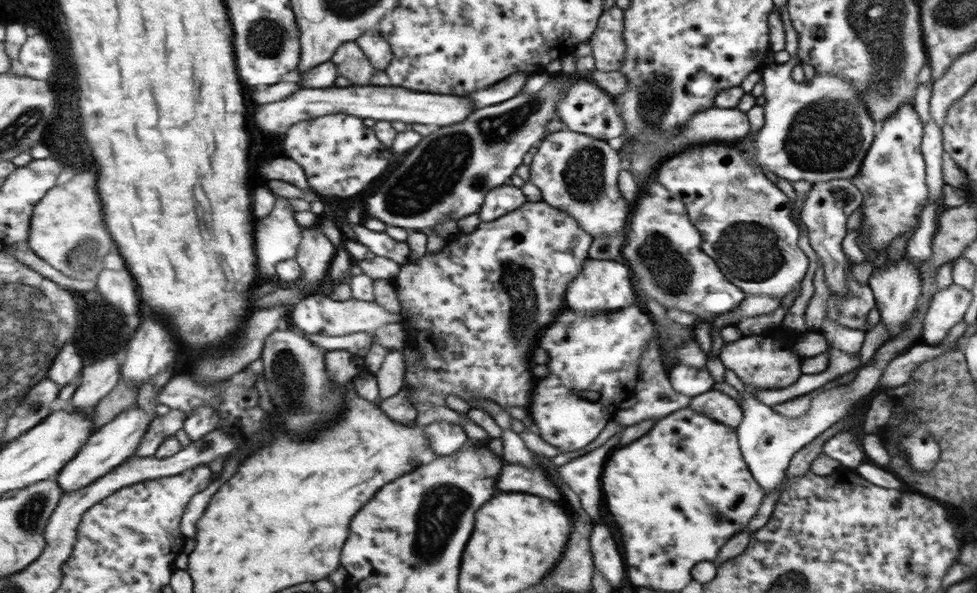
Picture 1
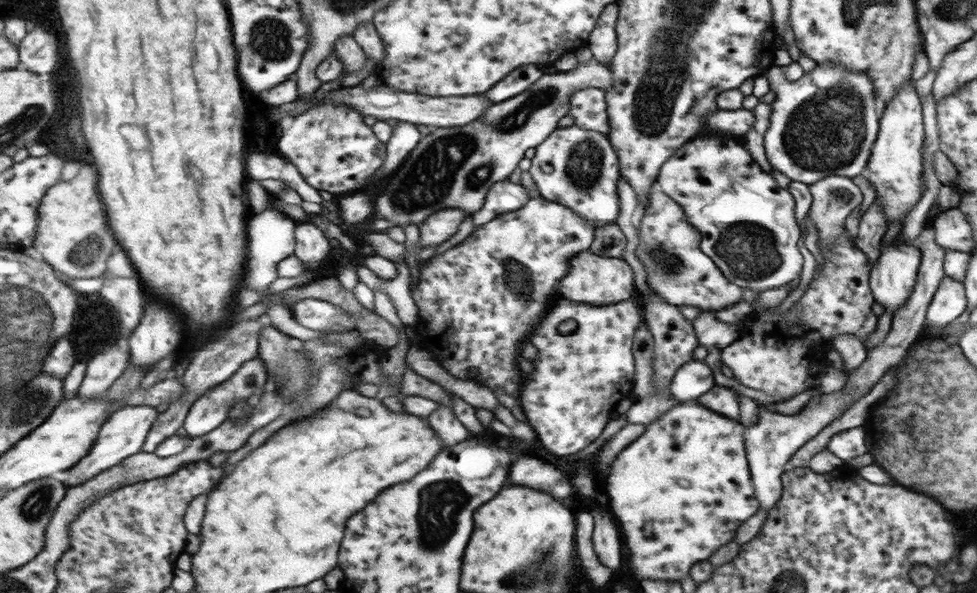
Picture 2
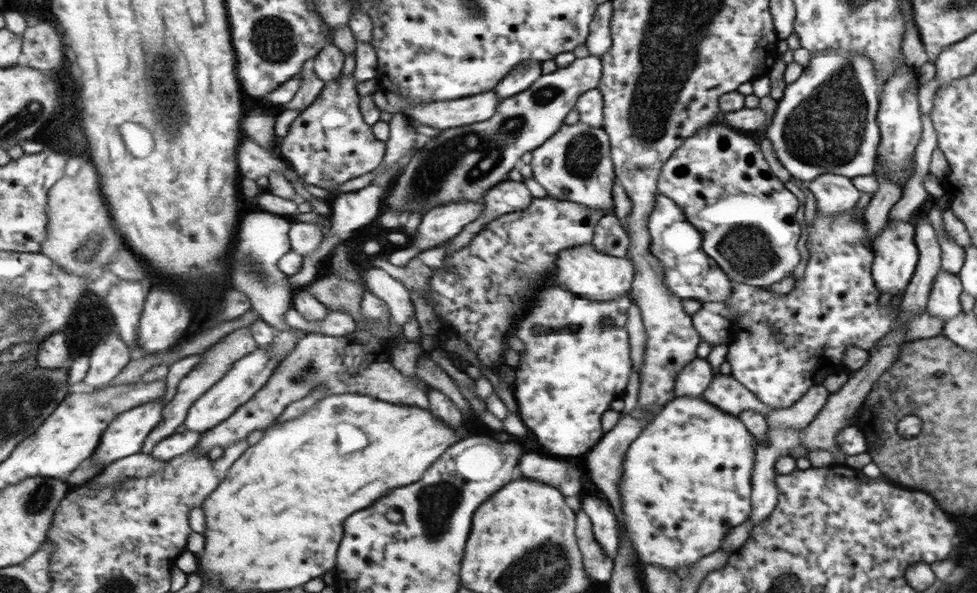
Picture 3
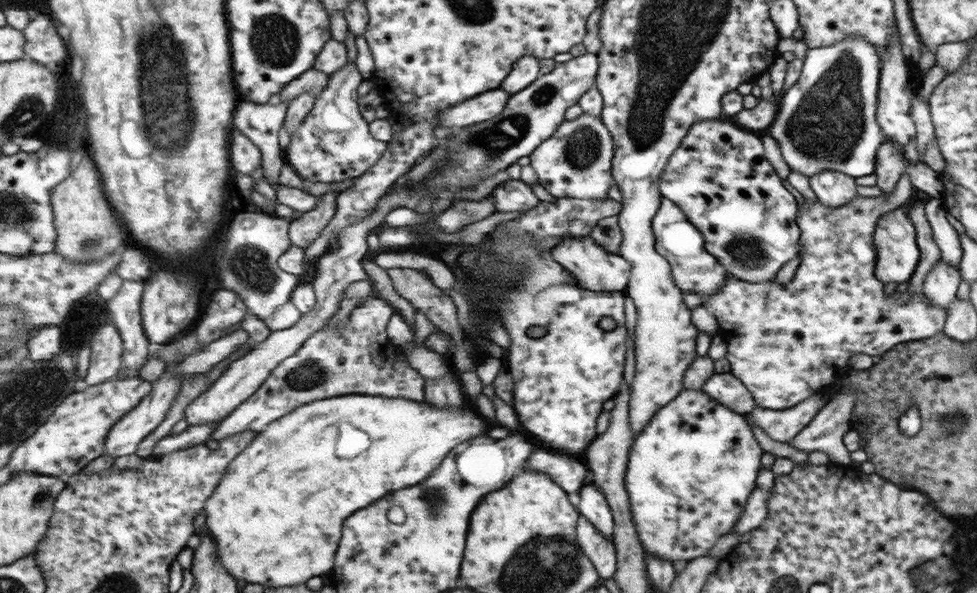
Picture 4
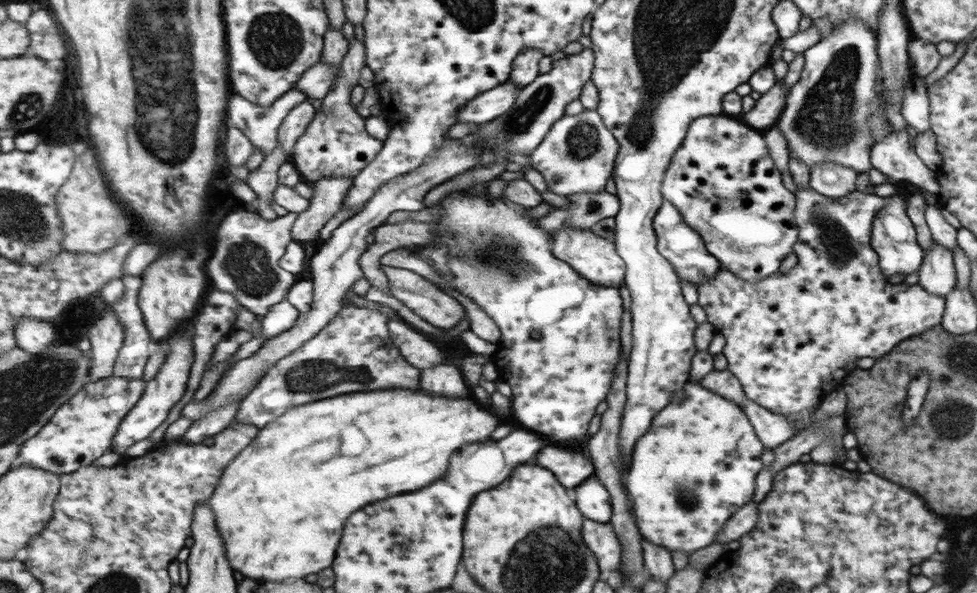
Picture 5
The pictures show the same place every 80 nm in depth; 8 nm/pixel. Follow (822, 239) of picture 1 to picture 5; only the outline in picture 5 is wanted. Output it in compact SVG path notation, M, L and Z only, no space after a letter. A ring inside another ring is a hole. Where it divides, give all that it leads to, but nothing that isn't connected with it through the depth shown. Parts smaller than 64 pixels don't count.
M817 164L810 168L808 185L820 195L844 198L848 192L856 190L857 174L852 168L837 164Z

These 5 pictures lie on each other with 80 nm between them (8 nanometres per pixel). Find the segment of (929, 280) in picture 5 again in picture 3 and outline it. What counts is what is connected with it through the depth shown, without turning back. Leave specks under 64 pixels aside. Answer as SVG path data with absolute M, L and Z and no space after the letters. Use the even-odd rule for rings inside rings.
M940 268L929 289L926 311L943 319L944 322L952 319L961 311L961 305L959 305L961 291L960 278Z

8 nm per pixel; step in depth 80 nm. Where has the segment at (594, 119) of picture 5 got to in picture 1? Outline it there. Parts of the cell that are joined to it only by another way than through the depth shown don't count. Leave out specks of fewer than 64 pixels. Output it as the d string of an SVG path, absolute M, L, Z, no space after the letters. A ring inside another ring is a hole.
M567 129L549 133L534 154L530 171L530 182L540 191L541 200L572 216L590 237L619 233L625 226L627 208L615 186L619 156L607 141Z

